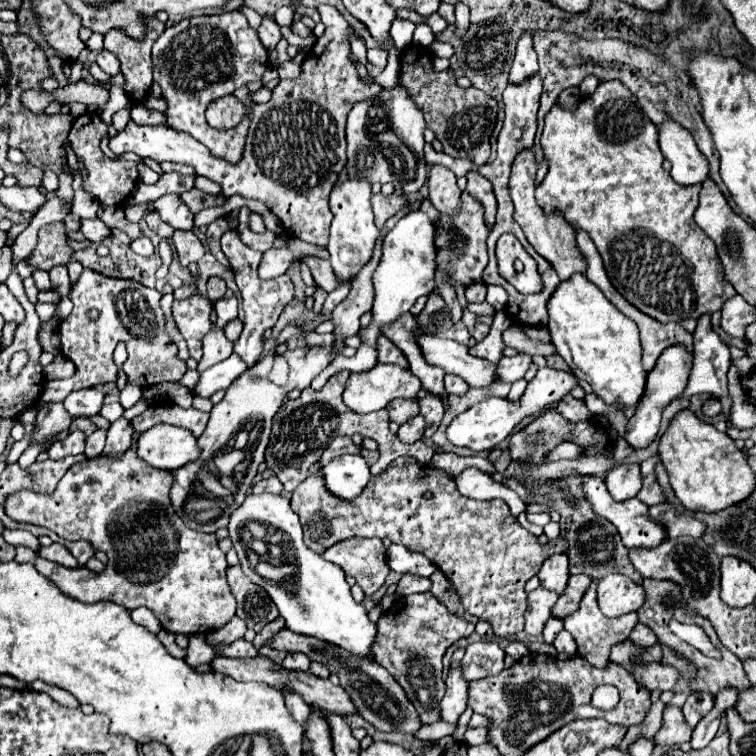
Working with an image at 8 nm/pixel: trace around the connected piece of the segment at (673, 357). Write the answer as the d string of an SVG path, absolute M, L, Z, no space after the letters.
M668 348L668 352L664 352L664 356L660 356L656 368L648 374L648 388L644 392L644 400L638 404L636 414L628 420L626 432L622 434L622 438L634 448L648 448L654 438L658 436L660 430L660 418L662 418L662 410L678 396L682 394L682 390L688 384L688 376L692 370L692 356L688 356L688 352L684 352L684 348Z

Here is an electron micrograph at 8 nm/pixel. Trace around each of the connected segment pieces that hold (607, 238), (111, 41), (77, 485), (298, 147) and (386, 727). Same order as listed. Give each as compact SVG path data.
M618 80L600 82L592 96L580 100L576 112L568 112L556 104L546 116L540 142L550 170L544 182L536 188L536 202L546 214L562 212L564 220L572 228L586 230L590 234L604 260L612 286L632 306L666 324L688 318L698 320L704 314L714 314L728 298L736 296L732 284L724 280L716 246L694 222L700 186L684 188L664 172L658 128L624 84Z
M156 18L148 20L148 36L140 44L136 44L136 40L128 40L124 32L108 32L104 36L104 48L120 58L122 74L126 78L124 92L134 104L138 104L150 92L152 86L150 50L158 36L164 32L164 28L166 26Z
M138 432L132 436L132 446L118 458L96 456L74 464L64 478L58 482L52 496L44 496L32 490L18 490L10 494L4 502L6 514L22 524L34 524L52 528L60 538L66 540L90 540L94 550L102 550L108 554L106 568L98 574L88 568L60 568L60 564L52 564L40 556L36 556L26 546L16 546L16 562L30 562L38 568L42 576L52 580L66 596L72 596L86 604L96 604L98 600L118 602L126 610L146 606L160 620L162 628L172 634L204 634L216 628L222 628L236 612L236 600L226 582L226 554L218 548L218 540L214 534L194 532L190 530L172 510L170 488L172 488L172 472L158 470L154 466L144 464L138 454Z
M318 6L318 12L326 26L324 36L318 38L312 50L306 54L300 76L292 80L280 80L280 84L272 90L270 102L245 106L236 97L226 95L208 105L206 120L217 130L236 128L244 116L250 118L244 154L238 164L216 158L204 144L186 132L176 132L168 126L138 126L132 120L124 130L110 138L110 148L116 154L134 152L140 158L152 158L158 162L168 160L190 164L198 176L218 182L224 196L240 194L244 198L258 198L266 202L266 206L280 218L288 236L300 238L318 248L326 248L332 222L328 194L338 182L346 164L346 114L356 100L364 100L364 96L376 96L380 90L376 86L364 86L356 68L348 64L348 36L354 34L354 30L348 26L344 16L332 6Z
M288 628L280 630L268 642L264 642L264 646L274 648L278 652L304 652L310 660L316 660L316 662L328 666L328 670L340 678L340 684L352 696L352 702L356 704L358 714L366 722L370 722L374 728L378 728L382 732L400 730L400 732L414 734L422 726L420 718L416 716L416 708L404 696L404 690L400 688L400 684L390 676L388 670L384 670L374 660L352 660L352 656L348 656L348 652L342 652L342 648L330 648L330 644L312 640L312 636L300 636Z

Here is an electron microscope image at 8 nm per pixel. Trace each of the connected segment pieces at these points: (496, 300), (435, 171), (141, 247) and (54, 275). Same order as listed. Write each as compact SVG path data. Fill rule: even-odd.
M488 286L486 302L492 304L494 308L504 310L504 308L506 308L506 302L508 302L508 294L506 294L506 290L504 290L502 286Z
M432 166L430 178L428 178L430 196L428 200L434 204L434 208L446 216L454 216L460 208L460 188L456 186L456 176L452 170L444 166Z
M142 236L138 240L132 240L132 250L140 256L152 256L154 254L154 244L150 242L150 238Z
M54 266L50 270L50 280L52 280L52 288L60 290L62 296L68 294L68 290L70 290L70 278L68 278L66 266Z

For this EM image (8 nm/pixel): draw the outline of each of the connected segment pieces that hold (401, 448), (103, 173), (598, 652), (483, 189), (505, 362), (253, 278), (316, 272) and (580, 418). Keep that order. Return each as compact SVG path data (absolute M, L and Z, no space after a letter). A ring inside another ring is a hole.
M342 370L342 372L334 374L322 390L304 388L300 398L288 400L286 404L282 404L280 412L274 416L272 436L270 436L270 444L266 448L266 464L270 470L276 472L278 480L284 484L286 490L296 490L296 486L300 482L304 482L308 476L312 476L320 470L318 460L336 436L352 436L356 432L362 436L374 438L380 444L380 456L384 460L388 460L388 464L392 464L400 456L410 456L420 466L430 464L434 450L420 440L416 444L402 444L398 440L398 436L392 434L388 428L390 420L388 420L386 410L378 410L374 414L356 414L342 402L342 392L344 392L344 384L346 384L348 376L350 376L350 372Z
M96 112L82 114L74 120L68 142L70 142L76 158L80 162L84 162L84 168L88 174L84 180L84 190L90 192L104 206L122 206L138 184L138 170L136 170L136 162L116 162L116 160L110 160L108 156L104 156L104 152L100 150L100 140L106 134L108 134L108 128Z
M592 580L590 588L586 590L586 594L584 594L584 598L582 598L582 602L580 602L580 608L578 608L574 614L566 616L562 622L564 622L564 628L574 636L574 640L576 640L578 650L582 652L582 656L584 656L588 662L596 664L598 668L602 668L604 664L608 664L610 648L630 636L632 628L638 624L638 616L636 616L636 612L630 612L630 614L618 616L618 618L606 618L606 616L600 612L598 602L596 602L596 586L598 586L598 582Z
M470 170L466 174L466 178L468 178L468 188L466 190L472 196L476 196L476 200L480 200L484 204L486 224L488 224L488 228L492 228L494 216L496 216L496 198L494 198L494 192L492 192L492 184L482 174L478 174L476 170Z
M518 352L512 358L502 358L498 364L498 370L496 370L496 378L498 378L498 382L510 382L510 384L516 380L522 380L526 370L530 368L530 364L532 364L532 356L522 354L522 352Z
M236 230L226 232L220 242L222 242L222 252L230 260L230 266L236 274L236 286L240 290L242 308L244 308L244 316L246 316L244 330L242 330L240 338L234 342L234 352L246 362L246 368L252 368L260 360L260 354L262 354L262 334L264 334L264 330L268 330L276 324L280 312L284 310L288 300L292 300L294 284L290 282L288 276L260 280L258 278L258 264L262 260L262 252L256 252L256 250L244 246L240 240L240 234Z
M302 256L300 260L310 268L312 276L314 276L314 282L322 290L332 292L338 286L338 280L334 280L334 272L332 272L328 260L322 260L322 258L316 258L316 256Z
M564 396L558 404L560 414L570 420L570 422L584 422L584 420L592 420L594 416L590 414L590 410L586 408L584 400L576 400L572 396Z

